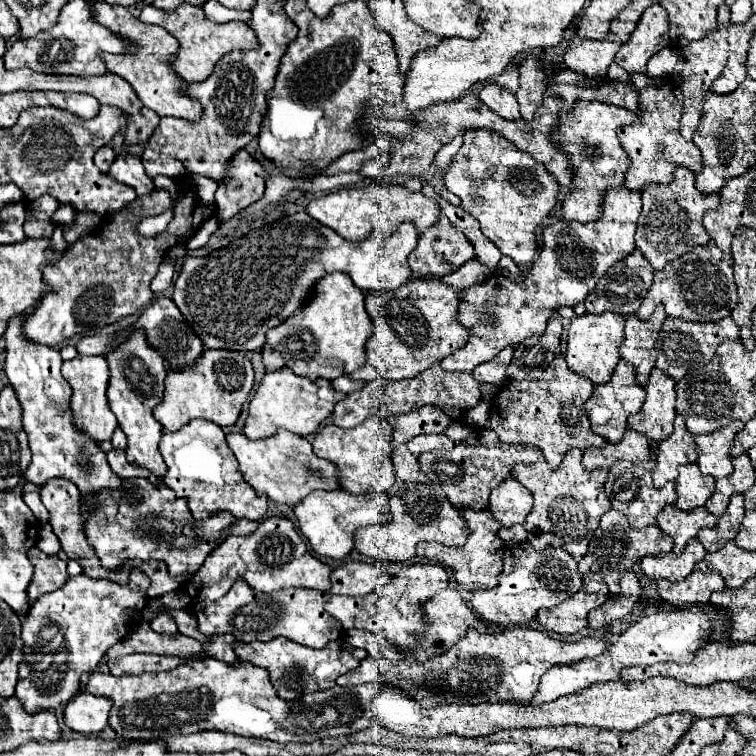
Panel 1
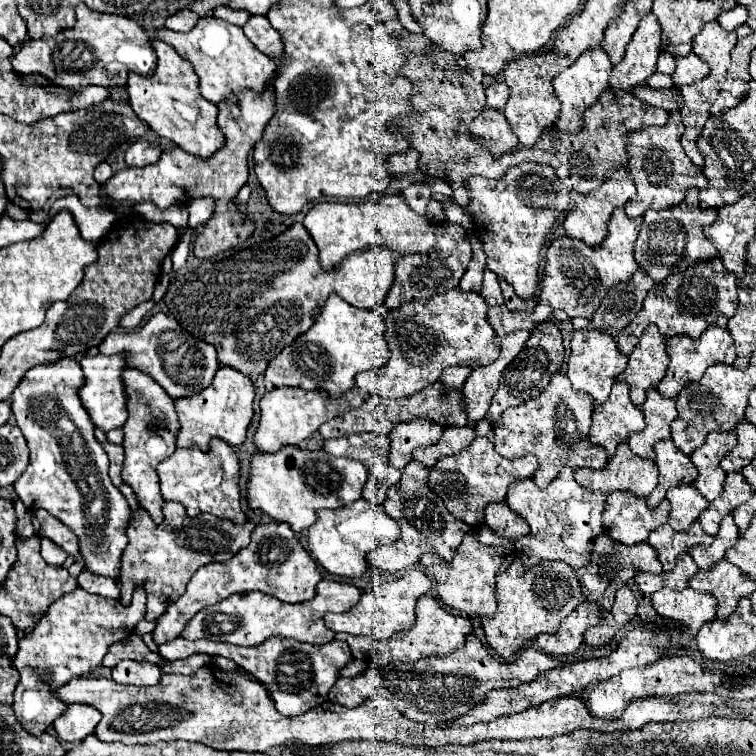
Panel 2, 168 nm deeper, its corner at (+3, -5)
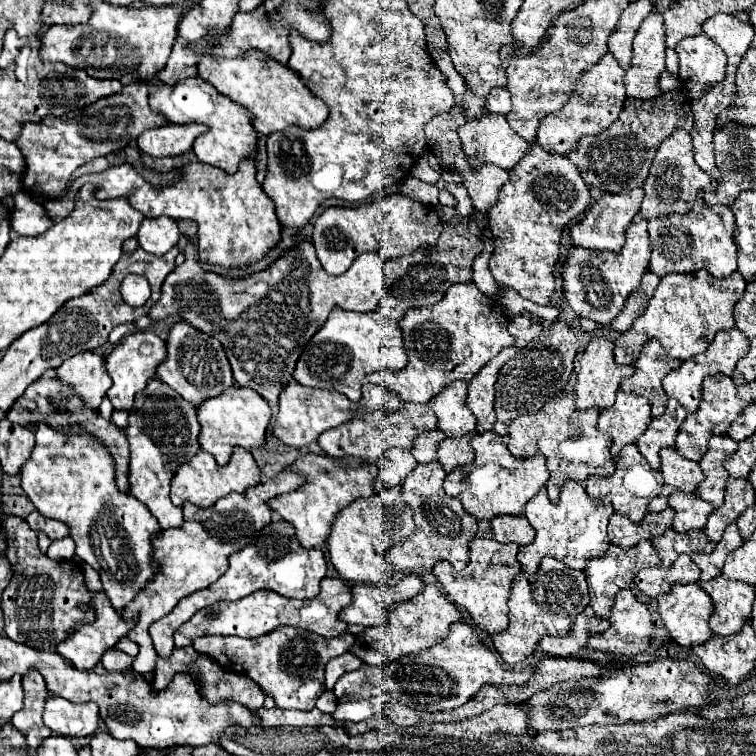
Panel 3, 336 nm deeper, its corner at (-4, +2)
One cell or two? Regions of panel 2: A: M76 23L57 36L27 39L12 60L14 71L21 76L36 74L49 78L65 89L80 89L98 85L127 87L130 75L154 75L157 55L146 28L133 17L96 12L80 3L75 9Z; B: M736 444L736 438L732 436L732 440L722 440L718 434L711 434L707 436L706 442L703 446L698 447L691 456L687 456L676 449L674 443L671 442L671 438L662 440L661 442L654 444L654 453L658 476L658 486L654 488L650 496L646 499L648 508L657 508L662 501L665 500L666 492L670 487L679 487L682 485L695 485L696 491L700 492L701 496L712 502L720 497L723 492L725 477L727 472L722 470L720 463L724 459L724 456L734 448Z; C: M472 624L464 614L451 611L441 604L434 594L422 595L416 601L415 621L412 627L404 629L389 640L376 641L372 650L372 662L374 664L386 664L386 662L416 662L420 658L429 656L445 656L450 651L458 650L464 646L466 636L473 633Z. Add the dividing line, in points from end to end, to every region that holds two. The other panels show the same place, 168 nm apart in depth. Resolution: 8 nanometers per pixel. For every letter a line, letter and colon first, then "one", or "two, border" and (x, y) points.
A: one
B: two, border (690, 456), (689, 458), (697, 472), (694, 484)
C: one

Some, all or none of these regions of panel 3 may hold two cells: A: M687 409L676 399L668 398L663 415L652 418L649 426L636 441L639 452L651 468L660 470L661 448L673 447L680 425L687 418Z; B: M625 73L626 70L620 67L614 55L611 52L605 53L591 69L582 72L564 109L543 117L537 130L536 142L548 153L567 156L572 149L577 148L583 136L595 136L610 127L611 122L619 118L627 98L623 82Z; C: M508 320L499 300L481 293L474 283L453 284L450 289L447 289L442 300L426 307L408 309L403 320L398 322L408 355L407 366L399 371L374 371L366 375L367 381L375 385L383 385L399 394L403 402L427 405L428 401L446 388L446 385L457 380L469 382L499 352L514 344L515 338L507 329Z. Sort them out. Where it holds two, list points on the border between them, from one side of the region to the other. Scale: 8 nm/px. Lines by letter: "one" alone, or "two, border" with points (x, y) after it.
A: one
B: one
C: one

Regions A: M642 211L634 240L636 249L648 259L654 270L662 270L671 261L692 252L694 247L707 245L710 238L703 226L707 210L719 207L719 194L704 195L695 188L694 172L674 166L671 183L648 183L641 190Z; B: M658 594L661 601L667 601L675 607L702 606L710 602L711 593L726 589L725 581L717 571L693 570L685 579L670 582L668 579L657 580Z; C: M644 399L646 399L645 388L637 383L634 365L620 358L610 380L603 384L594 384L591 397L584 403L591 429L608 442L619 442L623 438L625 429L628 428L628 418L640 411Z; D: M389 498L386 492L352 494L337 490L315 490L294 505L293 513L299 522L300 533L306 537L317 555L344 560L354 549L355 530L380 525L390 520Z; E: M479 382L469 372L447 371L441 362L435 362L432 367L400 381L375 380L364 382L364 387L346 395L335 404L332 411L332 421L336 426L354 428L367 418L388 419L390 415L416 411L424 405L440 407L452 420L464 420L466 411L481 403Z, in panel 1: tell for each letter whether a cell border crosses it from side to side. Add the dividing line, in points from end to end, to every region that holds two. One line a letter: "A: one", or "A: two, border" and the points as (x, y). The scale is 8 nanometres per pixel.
A: one
B: one
C: one
D: one
E: one

